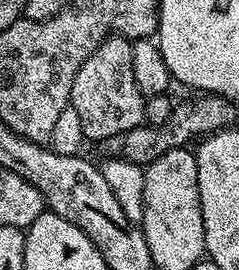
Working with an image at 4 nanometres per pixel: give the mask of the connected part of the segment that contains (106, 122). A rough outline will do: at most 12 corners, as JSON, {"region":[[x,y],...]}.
{"region":[[110,36],[78,68],[85,139],[144,122],[133,39]]}

